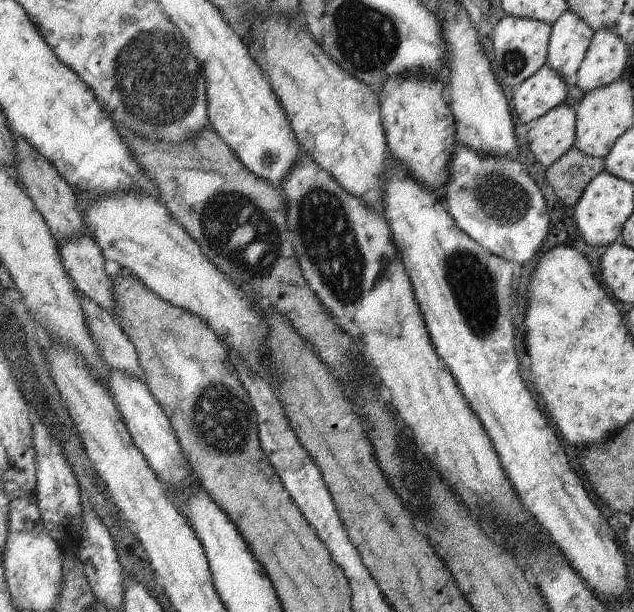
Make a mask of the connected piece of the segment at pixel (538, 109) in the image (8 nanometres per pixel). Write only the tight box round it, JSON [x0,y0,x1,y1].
[513,63,568,123]

